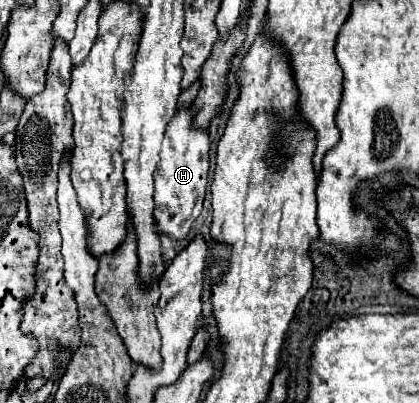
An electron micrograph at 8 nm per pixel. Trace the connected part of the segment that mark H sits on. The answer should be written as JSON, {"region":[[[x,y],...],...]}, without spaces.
{"region":[[[190,107],[176,111],[174,119],[166,127],[158,169],[154,171],[154,221],[158,231],[174,241],[182,241],[188,237],[192,223],[202,211],[202,201],[208,183],[208,151],[210,135],[208,131],[192,129]]]}

